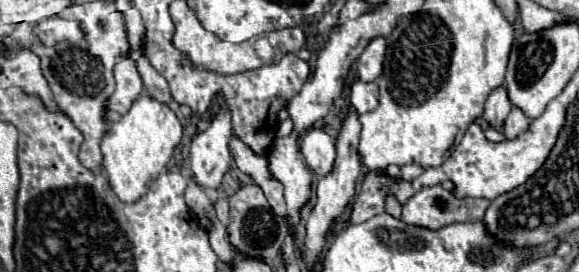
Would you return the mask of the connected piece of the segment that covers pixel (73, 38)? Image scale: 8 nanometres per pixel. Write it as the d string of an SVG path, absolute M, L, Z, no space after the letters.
M50 17L42 23L38 23L34 27L34 35L48 47L56 45L58 41L76 43L76 41L84 39L84 31L78 21L66 21L60 17Z

